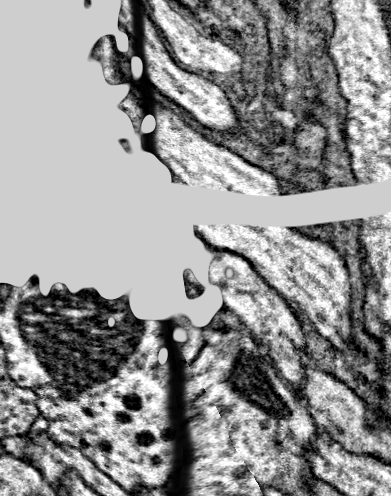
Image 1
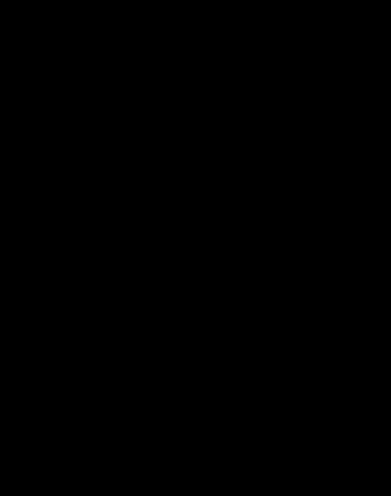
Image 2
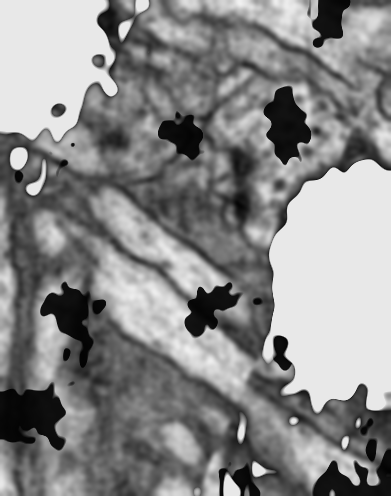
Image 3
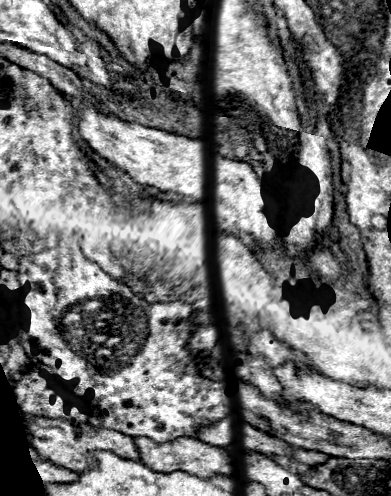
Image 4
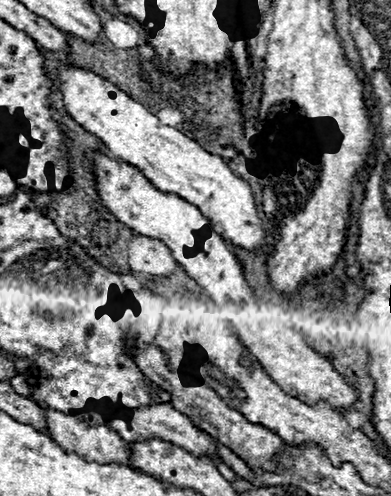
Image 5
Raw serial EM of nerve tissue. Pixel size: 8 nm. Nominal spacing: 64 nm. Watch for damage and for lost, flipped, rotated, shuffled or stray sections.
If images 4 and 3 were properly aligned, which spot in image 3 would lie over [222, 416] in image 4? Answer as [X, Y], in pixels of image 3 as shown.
[241, 96]

